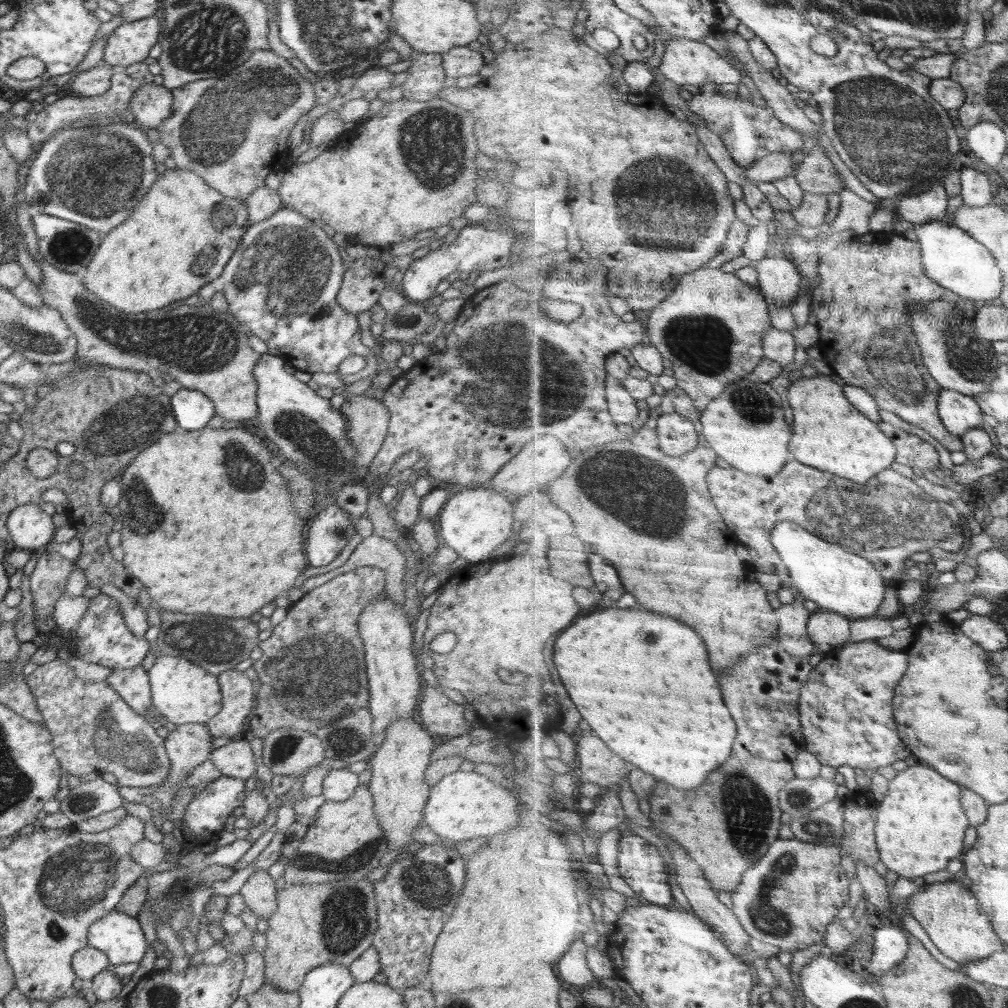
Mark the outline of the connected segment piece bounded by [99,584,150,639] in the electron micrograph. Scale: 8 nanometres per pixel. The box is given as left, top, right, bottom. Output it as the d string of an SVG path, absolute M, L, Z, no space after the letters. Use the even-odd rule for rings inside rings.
M102 584L99 587L102 593L106 593L119 602L119 608L128 631L132 632L132 635L138 639L142 639L150 628L150 624L148 624L147 614L140 604L113 584Z

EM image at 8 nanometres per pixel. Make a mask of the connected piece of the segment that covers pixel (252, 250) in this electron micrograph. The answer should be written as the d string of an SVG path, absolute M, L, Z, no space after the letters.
M282 206L278 212L274 212L274 214L270 216L270 219L264 220L264 222L260 222L260 224L251 224L248 230L242 235L242 240L230 257L229 262L224 265L222 274L219 278L223 283L222 292L229 304L228 311L232 313L232 316L234 316L240 324L246 326L248 333L258 336L258 338L261 338L266 343L266 346L269 348L268 353L279 356L282 358L285 365L292 366L296 370L303 370L304 372L310 372L311 374L314 372L336 374L336 372L338 372L338 366L340 366L340 363L345 357L357 354L358 356L364 356L367 362L365 369L362 369L360 374L341 375L341 381L347 385L358 382L359 378L366 378L372 375L376 376L376 374L383 369L383 364L379 360L379 357L374 354L374 351L360 341L361 330L358 326L356 316L346 312L337 301L337 294L340 291L343 281L342 273L345 271L345 266L342 262L343 259L340 257L340 253L338 253L338 246L327 234L315 229L310 220L306 216L302 216L300 212Z

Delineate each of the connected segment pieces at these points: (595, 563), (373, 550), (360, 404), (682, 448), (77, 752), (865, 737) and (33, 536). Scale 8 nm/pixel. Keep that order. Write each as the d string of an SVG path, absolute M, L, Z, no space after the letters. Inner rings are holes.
M592 554L592 572L596 577L597 587L604 594L603 604L606 604L606 608L636 608L638 600L634 594L624 588L625 584L622 584L618 570L606 564L604 556Z
M372 534L357 545L341 567L309 577L301 588L304 592L310 592L339 574L350 572L358 567L374 566L385 572L385 592L389 598L400 606L404 606L402 579L406 573L405 565L406 557L393 541Z
M349 394L338 411L347 418L347 437L356 447L355 465L368 468L388 434L388 409L375 397Z
M680 413L665 414L659 420L659 445L670 456L692 452L700 440L696 423Z
M57 659L48 664L38 665L29 676L22 676L36 700L36 707L43 718L44 731L52 735L55 756L60 767L75 782L83 774L95 772L117 782L118 786L150 787L163 784L170 775L170 763L165 752L164 739L156 734L152 722L137 715L108 682L86 682L75 676L73 668L65 660Z
M877 640L849 642L827 653L812 671L801 700L803 731L808 737L808 749L822 764L836 769L850 766L872 775L878 768L892 766L912 756L912 749L900 734L899 721L894 720L892 706L892 690L899 687L899 682L907 675L910 660L907 650L888 650Z
M37 503L15 506L9 512L6 526L12 547L32 552L44 549L46 544L54 540L56 531L52 517Z

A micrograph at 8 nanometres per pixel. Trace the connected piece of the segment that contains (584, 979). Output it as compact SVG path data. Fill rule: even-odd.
M578 939L560 961L558 973L568 983L588 987L596 980L596 974L590 968L588 960L590 947L583 939Z

